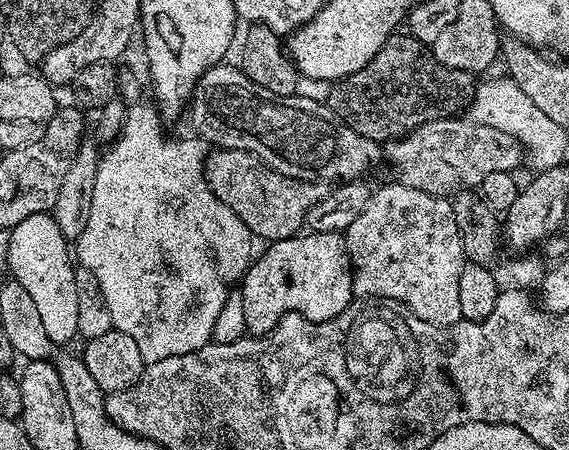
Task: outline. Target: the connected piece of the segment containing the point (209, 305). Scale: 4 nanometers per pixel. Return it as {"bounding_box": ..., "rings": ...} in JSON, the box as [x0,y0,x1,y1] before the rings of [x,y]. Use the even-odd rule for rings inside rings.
{"bounding_box":[73,39,253,363],"rings":[[[142,39],[131,41],[129,47],[125,47],[121,61],[122,64],[118,66],[117,72],[119,75],[118,96],[125,102],[123,126],[118,137],[106,146],[105,152],[99,158],[97,183],[93,186],[93,199],[89,207],[89,223],[85,223],[85,231],[81,231],[81,235],[74,238],[73,253],[82,268],[93,271],[93,275],[97,275],[97,283],[101,283],[101,295],[105,295],[105,303],[109,307],[112,326],[125,331],[129,339],[135,340],[144,362],[150,363],[169,359],[173,355],[185,355],[189,351],[197,351],[209,344],[213,335],[213,323],[217,323],[217,315],[221,315],[221,307],[225,307],[225,299],[233,291],[234,285],[231,284],[234,281],[236,284],[242,278],[253,260],[253,252],[251,253],[253,238],[245,227],[245,223],[241,223],[239,216],[209,187],[205,172],[204,142],[199,139],[170,141],[163,134],[162,123],[164,122],[161,120],[159,106],[155,104],[152,86],[149,84],[147,67],[149,51]]]}

